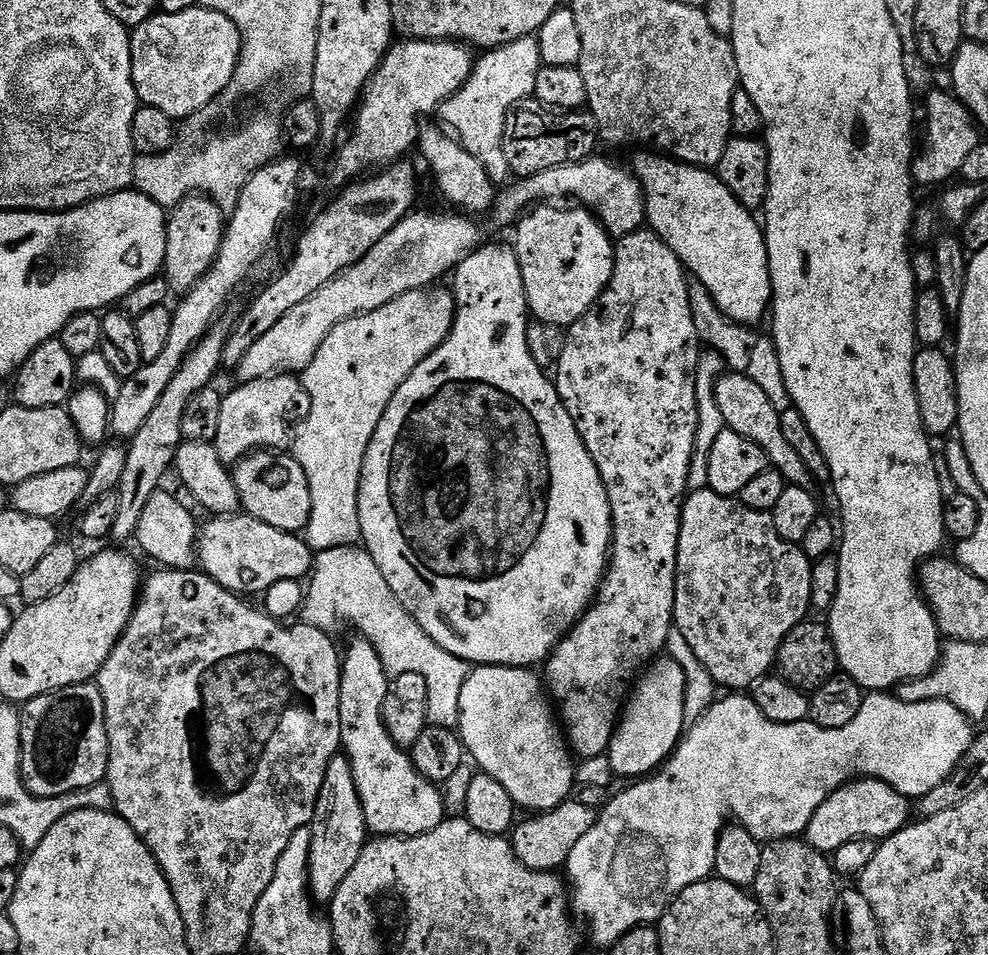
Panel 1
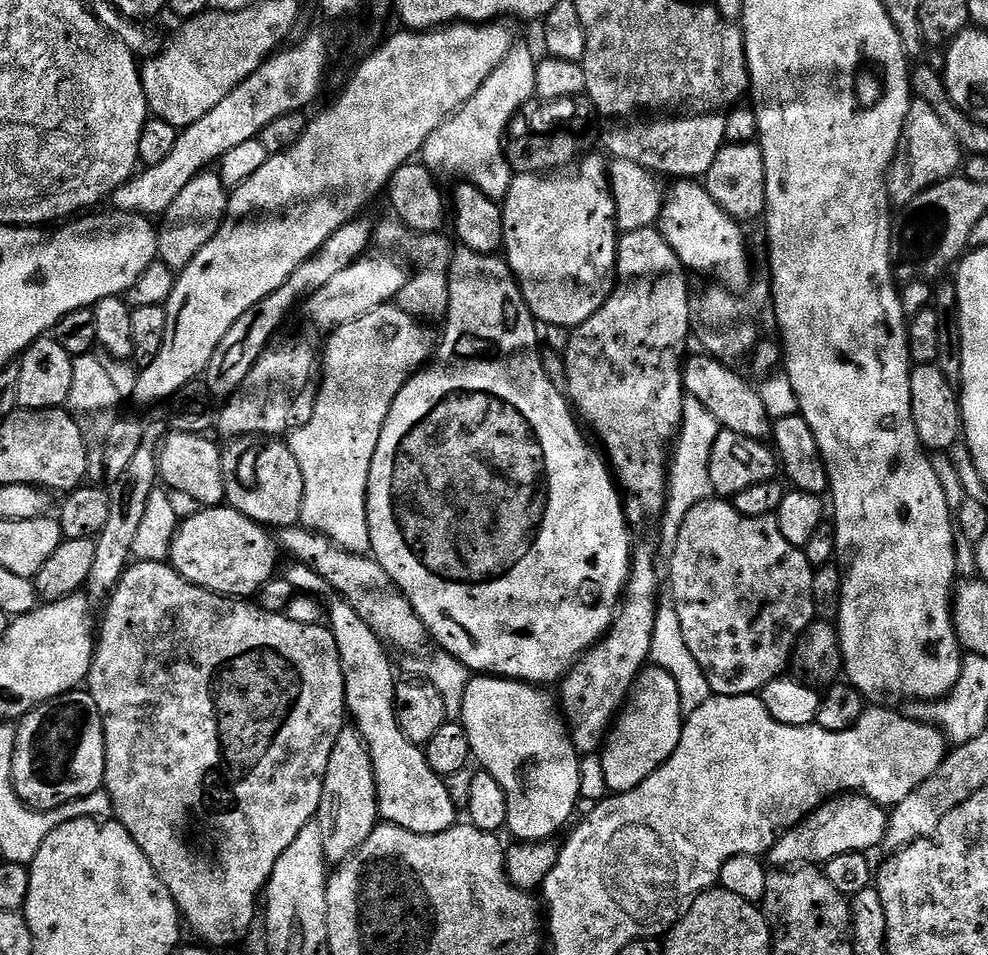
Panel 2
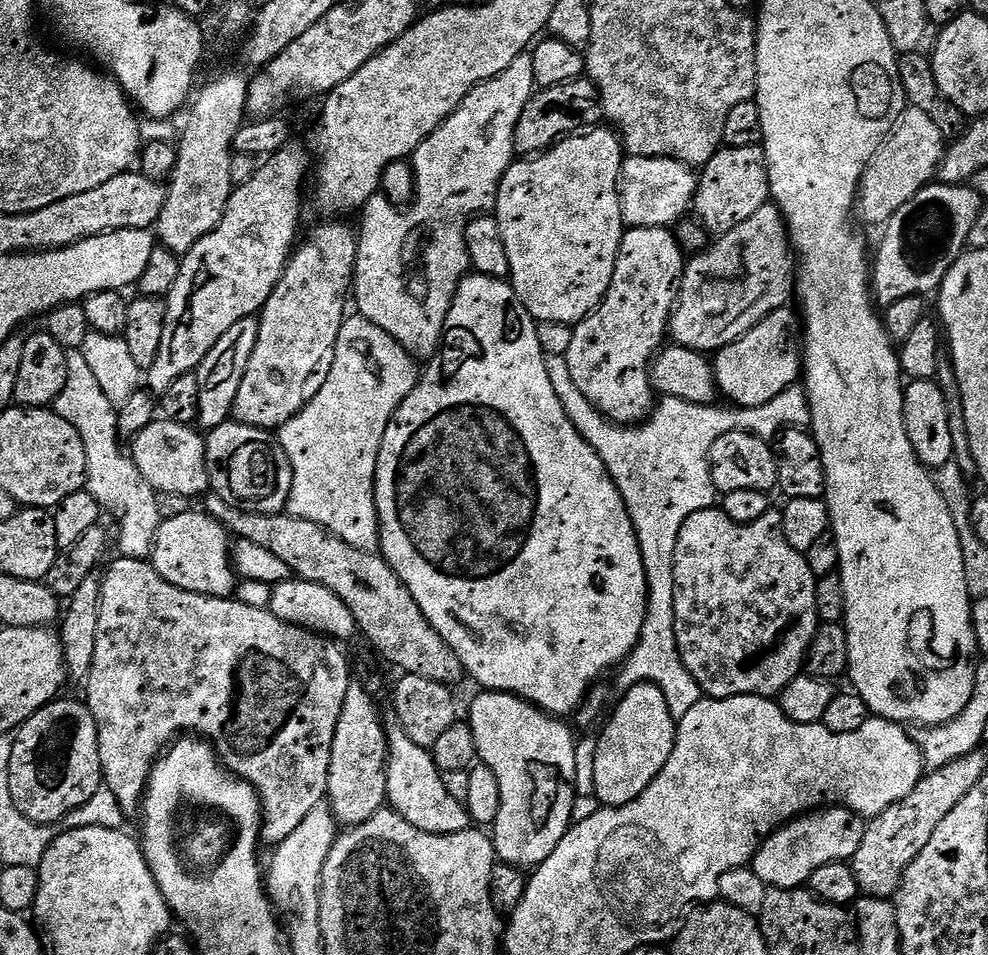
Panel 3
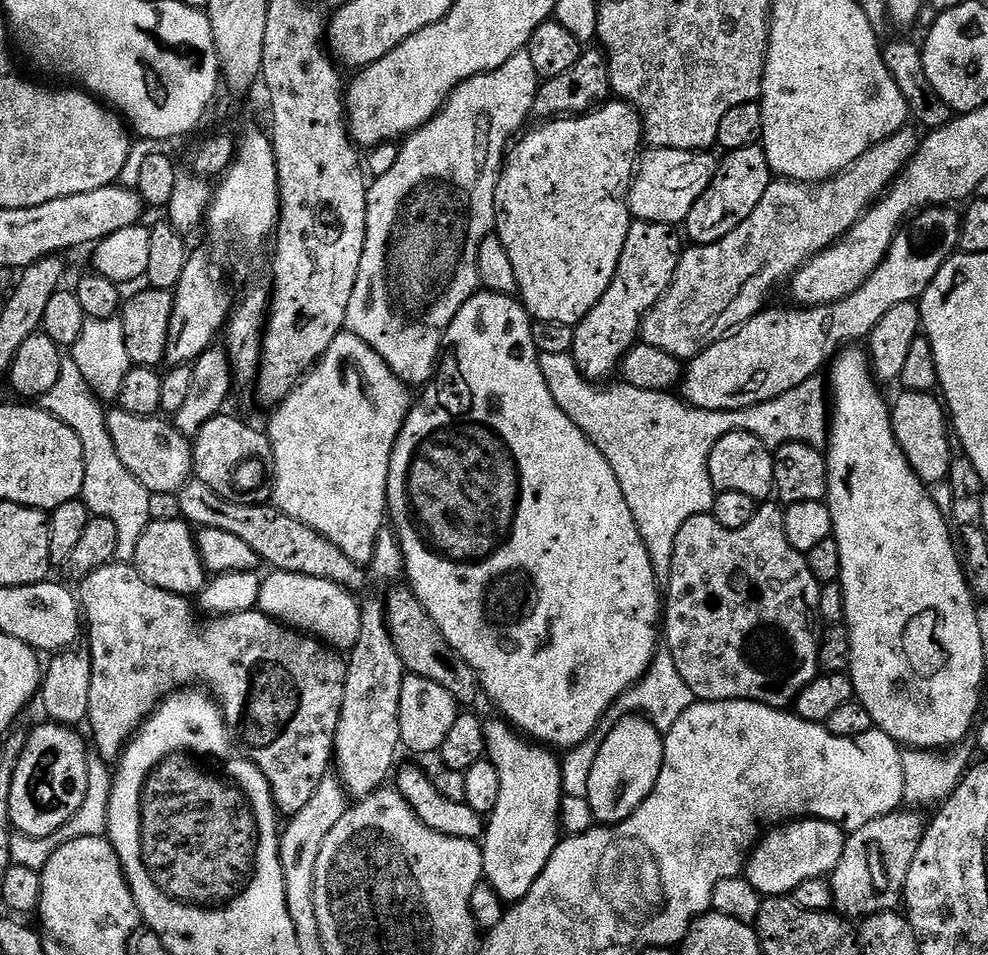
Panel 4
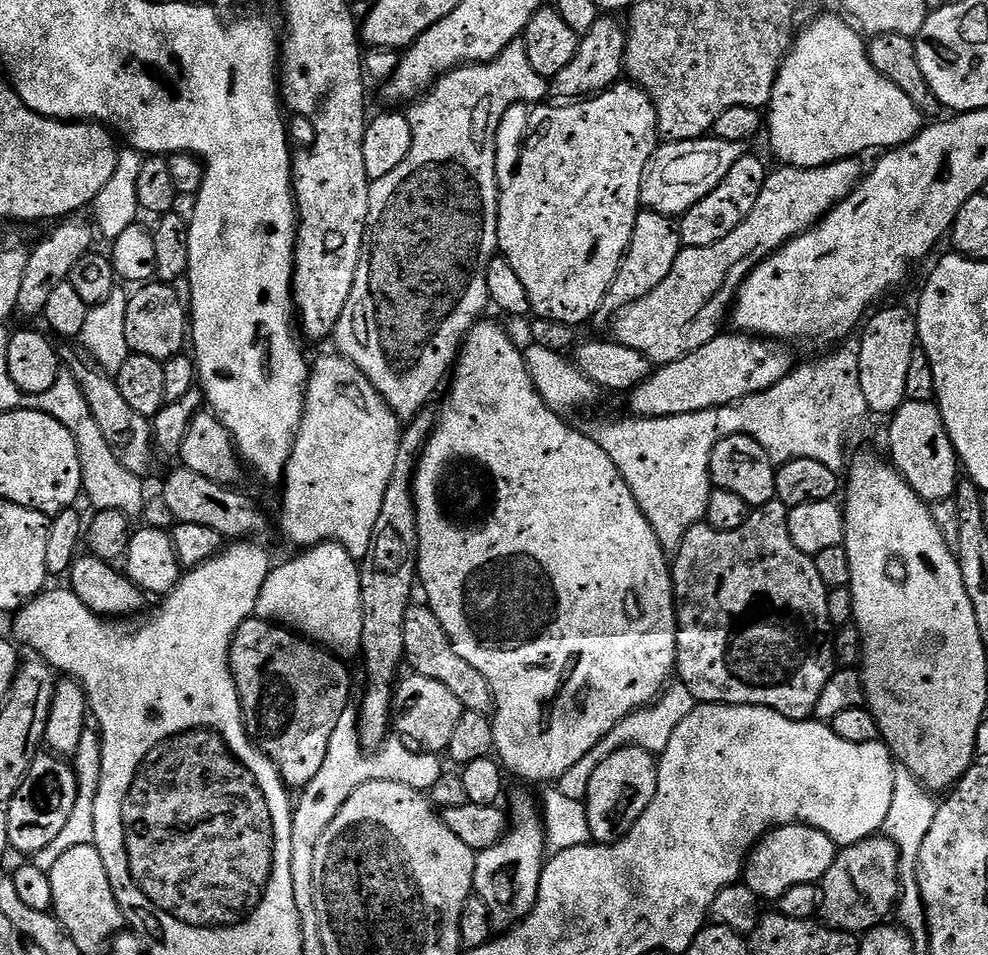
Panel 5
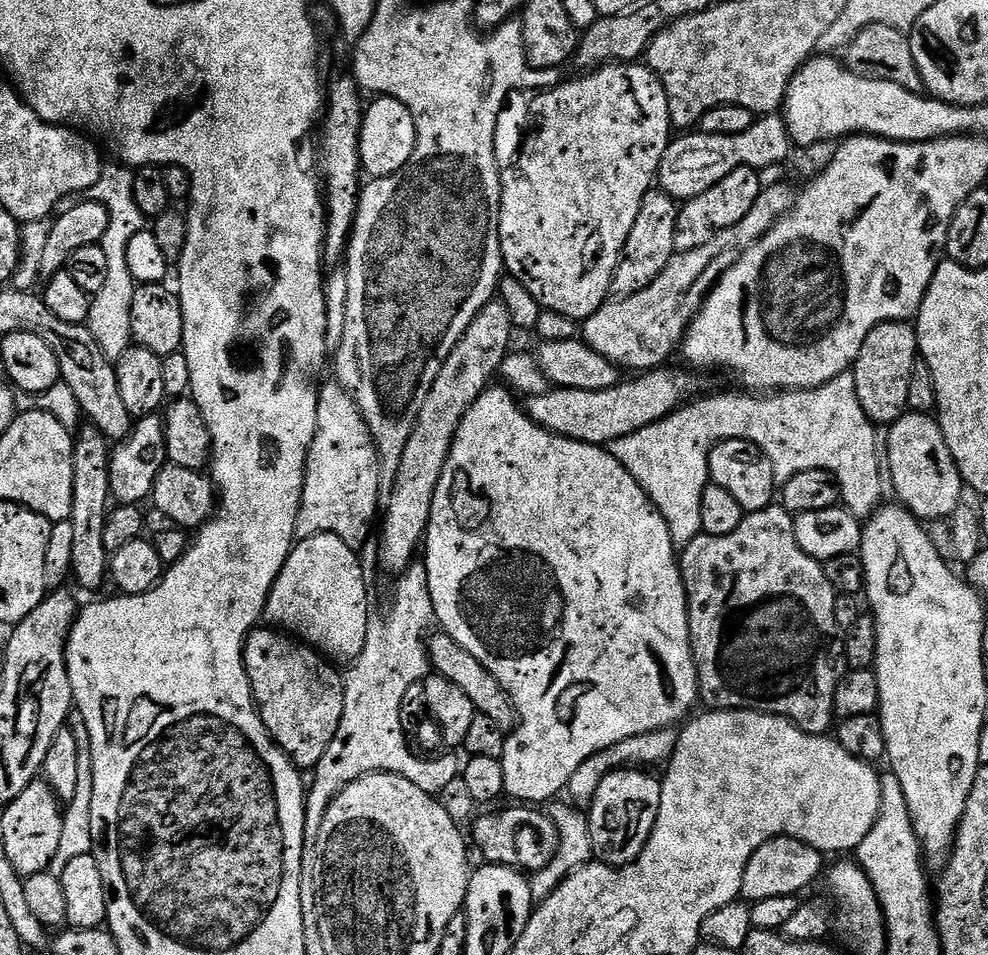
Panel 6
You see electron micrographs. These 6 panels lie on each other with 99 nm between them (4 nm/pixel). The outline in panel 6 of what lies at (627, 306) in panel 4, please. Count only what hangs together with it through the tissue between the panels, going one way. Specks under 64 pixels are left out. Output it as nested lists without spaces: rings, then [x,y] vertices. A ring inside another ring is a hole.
[[[653,190],[642,198],[642,210],[638,210],[638,218],[634,218],[634,226],[630,229],[630,238],[626,238],[626,246],[620,255],[616,273],[612,279],[611,295],[623,298],[630,294],[638,294],[666,270],[677,250],[674,246],[674,234],[678,226],[680,204],[672,196]]]

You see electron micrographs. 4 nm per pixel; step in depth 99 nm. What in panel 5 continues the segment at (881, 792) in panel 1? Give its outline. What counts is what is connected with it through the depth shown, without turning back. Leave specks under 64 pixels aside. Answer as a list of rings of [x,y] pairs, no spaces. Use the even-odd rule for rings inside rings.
[[[805,824],[773,828],[749,852],[744,861],[742,883],[761,901],[775,902],[790,886],[819,885],[836,860],[837,851],[838,846],[829,836]]]

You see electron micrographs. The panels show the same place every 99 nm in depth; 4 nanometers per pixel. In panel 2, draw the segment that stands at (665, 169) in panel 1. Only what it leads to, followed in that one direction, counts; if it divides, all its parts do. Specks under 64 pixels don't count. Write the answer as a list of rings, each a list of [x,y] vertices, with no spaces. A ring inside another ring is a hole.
[[[677,179],[673,188],[667,189],[664,198],[664,209],[660,212],[658,231],[670,242],[674,254],[684,263],[689,273],[701,272],[704,276],[713,276],[719,287],[728,289],[733,294],[744,294],[751,289],[754,283],[752,264],[748,261],[748,244],[744,241],[744,232],[741,221],[733,216],[708,193],[703,183],[696,180]]]

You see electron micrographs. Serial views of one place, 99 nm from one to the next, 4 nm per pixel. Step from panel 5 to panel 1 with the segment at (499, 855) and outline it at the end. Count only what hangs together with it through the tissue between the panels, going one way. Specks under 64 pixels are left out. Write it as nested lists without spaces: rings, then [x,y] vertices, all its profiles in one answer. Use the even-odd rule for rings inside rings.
[[[501,664],[473,667],[462,686],[458,733],[467,755],[476,759],[475,767],[483,775],[502,782],[517,809],[529,808],[529,813],[539,814],[554,810],[569,799],[573,795],[572,786],[577,781],[574,756],[562,731],[561,721],[541,677],[534,673],[532,668],[507,668]]]

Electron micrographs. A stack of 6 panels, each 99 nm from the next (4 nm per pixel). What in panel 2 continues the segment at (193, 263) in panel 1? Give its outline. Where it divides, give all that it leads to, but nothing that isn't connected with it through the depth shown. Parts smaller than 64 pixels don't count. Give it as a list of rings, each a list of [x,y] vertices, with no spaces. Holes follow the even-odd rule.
[[[205,170],[195,176],[190,186],[186,186],[186,190],[182,190],[178,198],[174,198],[174,202],[159,221],[156,238],[157,257],[164,260],[166,266],[173,268],[177,274],[183,272],[186,266],[190,266],[198,250],[202,250],[202,246],[206,246],[210,238],[219,234],[228,215],[229,199],[229,189],[215,171]]]

